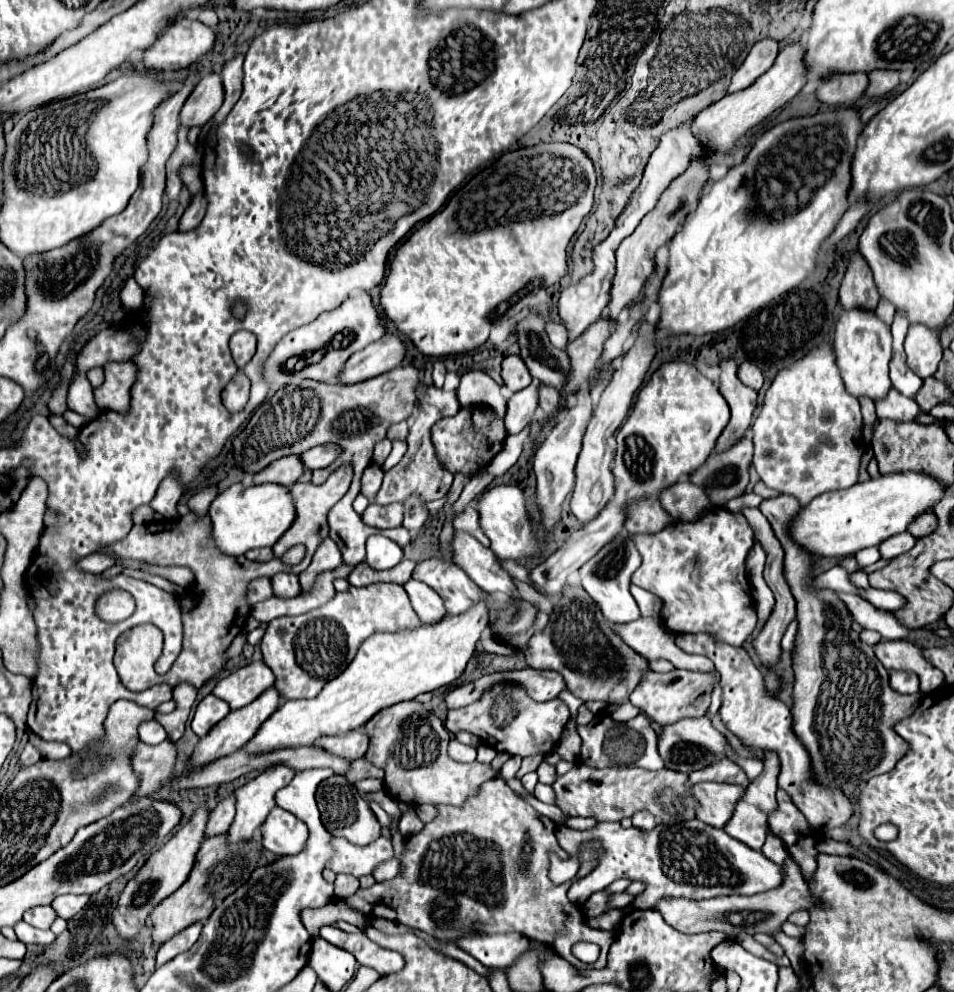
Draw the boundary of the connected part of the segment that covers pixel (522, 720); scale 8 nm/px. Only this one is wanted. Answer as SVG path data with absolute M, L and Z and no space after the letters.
M494 682L494 686L490 686L478 698L478 702L458 710L448 710L446 728L450 732L468 730L498 752L508 752L524 758L536 752L550 754L556 748L568 718L568 706L560 698L550 702L534 702L530 700L524 686L518 686L514 682Z

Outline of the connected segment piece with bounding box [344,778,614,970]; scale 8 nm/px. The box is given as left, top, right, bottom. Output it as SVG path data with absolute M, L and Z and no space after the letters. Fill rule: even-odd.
M502 778L488 780L480 788L480 794L468 798L460 808L436 808L438 816L426 824L420 834L408 838L402 856L404 872L394 880L360 888L344 902L364 916L384 916L420 928L446 942L454 942L470 932L518 932L528 940L552 946L558 956L578 970L600 970L606 966L606 954L614 942L614 932L588 928L582 910L566 896L574 880L583 878L596 867L598 856L602 854L600 842L591 840L582 844L579 871L573 880L558 886L548 878L550 854L564 860L568 854L558 846L554 834L556 824L514 794ZM384 906L390 910L384 910ZM578 940L600 946L600 958L594 964L583 964L572 956L570 948Z

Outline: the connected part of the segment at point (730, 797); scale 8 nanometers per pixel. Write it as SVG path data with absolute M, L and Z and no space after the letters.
M702 782L698 786L690 786L690 790L700 802L696 818L716 828L724 828L724 824L732 816L732 808L746 792L742 786L716 784L716 782Z

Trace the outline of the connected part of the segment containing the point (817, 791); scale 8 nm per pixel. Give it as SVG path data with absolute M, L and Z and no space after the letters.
M678 634L676 636L678 646L688 654L702 654L708 656L718 674L720 674L720 688L724 692L722 706L720 706L720 718L728 732L732 732L736 738L742 740L742 744L772 750L780 758L780 776L778 786L782 786L792 798L794 804L802 810L802 814L808 818L808 822L814 828L836 828L844 824L852 816L852 804L848 798L844 798L838 790L828 790L822 786L816 786L810 778L810 758L806 748L798 742L798 738L792 732L792 716L790 708L768 692L764 686L762 672L754 666L748 652L738 646L730 646L724 642L718 642L714 634Z

